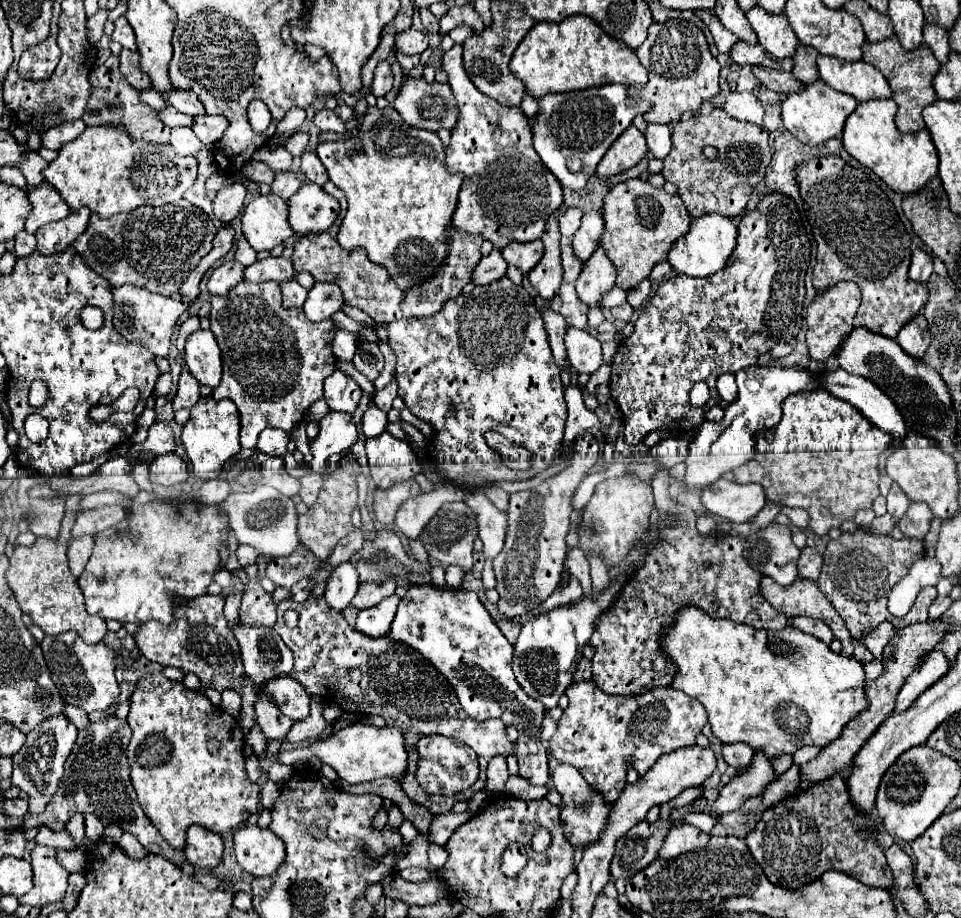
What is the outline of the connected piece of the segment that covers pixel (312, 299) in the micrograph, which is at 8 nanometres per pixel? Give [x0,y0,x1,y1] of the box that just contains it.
[304,283,342,321]

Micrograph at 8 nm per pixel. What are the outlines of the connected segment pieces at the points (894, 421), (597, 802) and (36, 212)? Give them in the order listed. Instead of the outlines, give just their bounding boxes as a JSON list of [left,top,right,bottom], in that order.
[[820,369,906,441],[552,765,612,851],[26,183,70,233]]

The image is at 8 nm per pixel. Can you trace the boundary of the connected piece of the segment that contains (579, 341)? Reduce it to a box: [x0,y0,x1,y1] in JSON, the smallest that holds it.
[564,327,602,375]

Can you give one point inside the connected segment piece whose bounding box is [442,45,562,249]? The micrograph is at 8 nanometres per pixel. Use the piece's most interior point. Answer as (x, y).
(507, 194)

